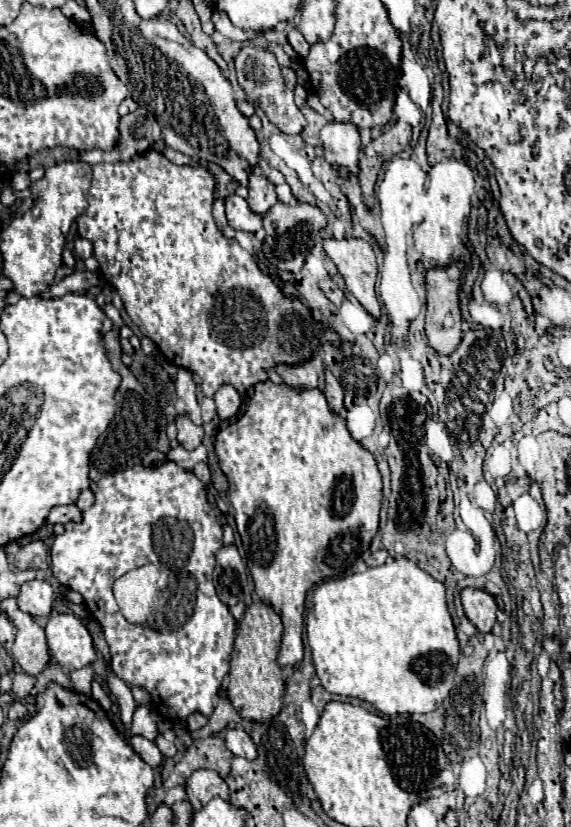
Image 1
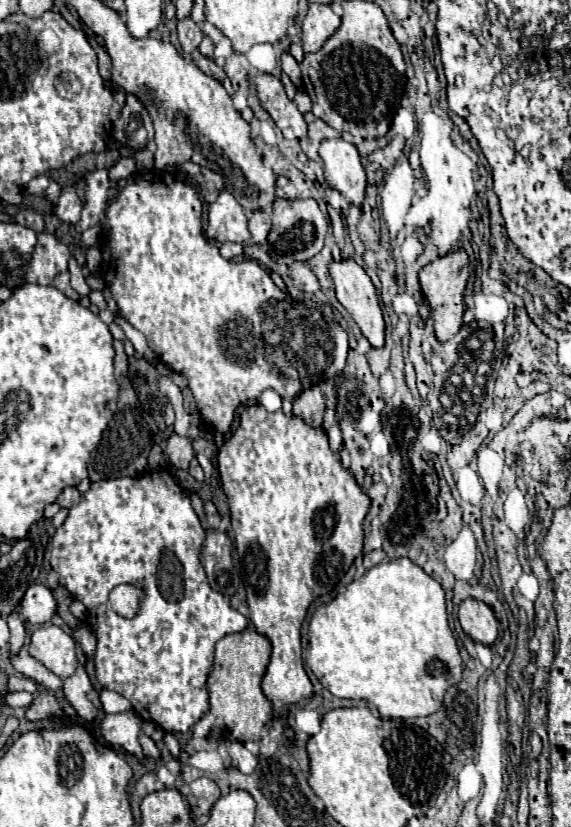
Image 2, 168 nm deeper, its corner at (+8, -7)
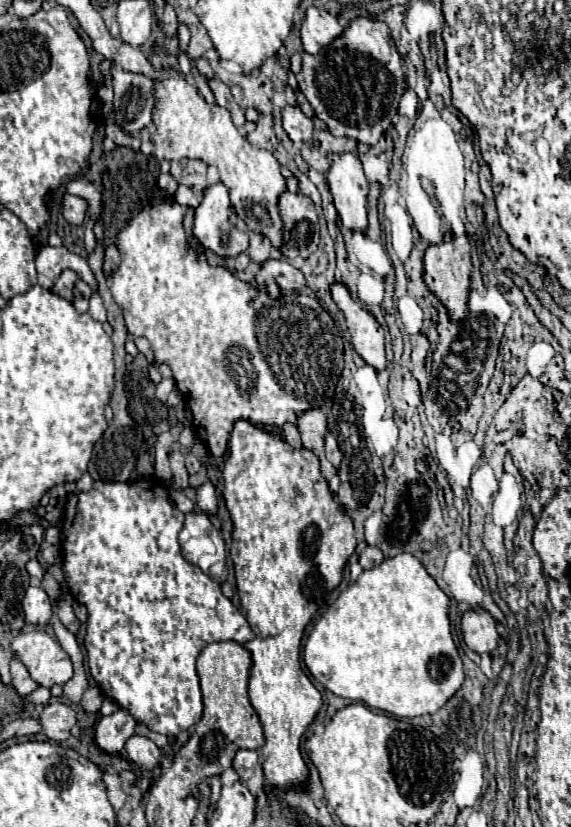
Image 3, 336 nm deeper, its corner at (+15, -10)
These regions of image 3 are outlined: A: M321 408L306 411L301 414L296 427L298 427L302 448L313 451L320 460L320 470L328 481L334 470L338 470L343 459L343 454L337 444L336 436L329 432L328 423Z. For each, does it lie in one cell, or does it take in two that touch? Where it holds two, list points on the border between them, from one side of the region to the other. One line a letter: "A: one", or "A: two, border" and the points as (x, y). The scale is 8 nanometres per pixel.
A: two, border (328, 431), (324, 437), (323, 450), (325, 458), (334, 469)

